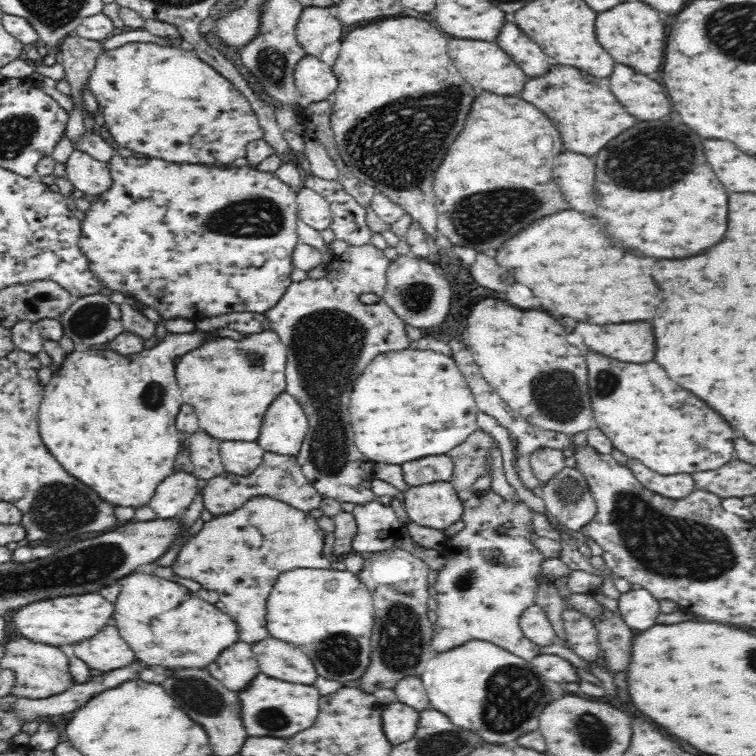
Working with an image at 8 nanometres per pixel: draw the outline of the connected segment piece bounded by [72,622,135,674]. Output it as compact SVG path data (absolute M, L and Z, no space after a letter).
M113 622L103 624L93 635L78 641L72 648L90 666L104 673L130 667L135 662L132 650L120 636Z

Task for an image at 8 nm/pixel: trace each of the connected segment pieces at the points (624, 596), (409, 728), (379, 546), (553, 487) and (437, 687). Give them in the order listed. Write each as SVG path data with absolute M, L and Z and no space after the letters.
M633 587L622 593L618 599L618 610L622 622L630 630L648 630L652 628L658 618L658 601L646 590Z
M403 702L388 703L382 710L383 727L392 744L398 745L414 738L420 711Z
M376 497L356 503L351 512L358 524L358 536L352 542L353 550L362 555L388 550L405 533L405 527L391 504L382 504Z
M563 468L546 486L538 491L552 520L571 533L590 525L598 507L591 497L586 477L577 469Z
M476 640L448 652L435 653L427 660L420 677L429 701L428 708L444 714L452 726L468 730L488 744L512 744L520 736L538 730L538 716L546 704L554 701L540 674L534 672L527 660L510 654L492 642Z

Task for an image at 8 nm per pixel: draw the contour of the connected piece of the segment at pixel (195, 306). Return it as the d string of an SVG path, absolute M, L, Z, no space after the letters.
M119 153L112 155L106 163L110 186L90 200L90 206L84 211L84 220L79 220L79 233L75 238L75 248L85 260L87 272L101 288L122 294L127 302L136 302L140 308L156 312L164 322L186 320L192 324L198 324L206 318L218 318L238 312L265 313L284 298L286 290L292 284L290 273L293 268L293 254L300 242L296 233L297 190L284 184L275 173L258 170L258 167L250 165L227 168L200 163L166 162L160 158L136 158L132 155L124 158Z

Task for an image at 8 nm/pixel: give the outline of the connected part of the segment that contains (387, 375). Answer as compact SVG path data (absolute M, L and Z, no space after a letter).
M415 346L376 356L366 366L366 370L362 370L358 382L354 382L350 402L354 442L358 450L374 462L388 462L394 466L424 456L446 454L479 430L478 413L474 396L464 380L464 373L456 368L452 357L438 351L420 350Z

